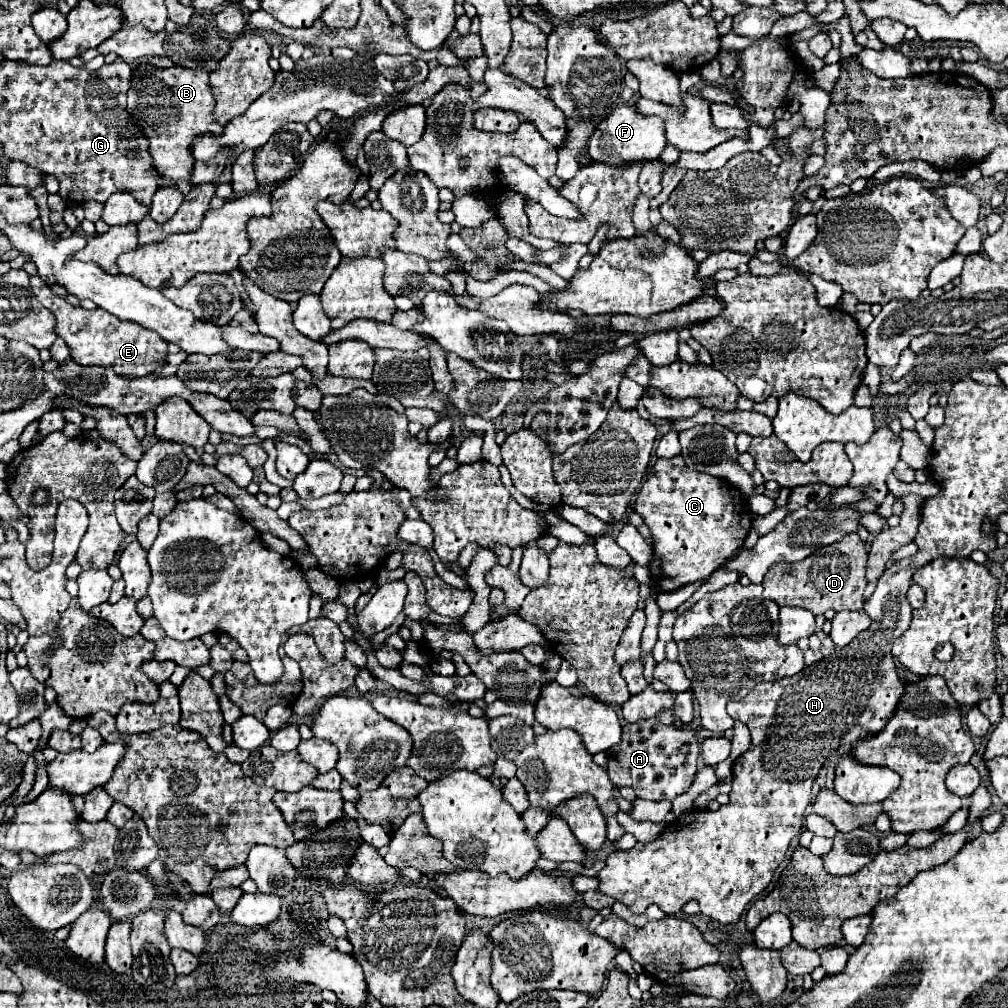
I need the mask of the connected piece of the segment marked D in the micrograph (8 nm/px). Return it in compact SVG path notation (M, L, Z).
M857 532L845 534L841 540L815 554L807 556L799 566L775 566L771 574L763 580L763 596L779 602L779 606L801 606L813 610L813 614L823 614L827 610L861 610L867 566L867 550Z

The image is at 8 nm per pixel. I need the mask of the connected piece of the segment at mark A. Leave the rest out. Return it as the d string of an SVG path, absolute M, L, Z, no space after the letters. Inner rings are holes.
M657 718L639 720L623 726L621 742L607 754L607 772L617 788L631 786L637 798L673 800L683 794L697 772L699 740L693 732L675 726L663 726Z

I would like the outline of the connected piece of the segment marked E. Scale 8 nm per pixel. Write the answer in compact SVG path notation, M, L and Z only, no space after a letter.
M31 276L31 290L35 298L55 314L55 332L67 342L71 348L71 358L81 364L97 364L103 368L115 370L119 376L125 378L139 378L151 374L155 368L165 364L167 344L159 338L159 334L127 320L119 320L107 310L85 310L81 306L71 306L63 298L55 296L51 288L39 278Z

